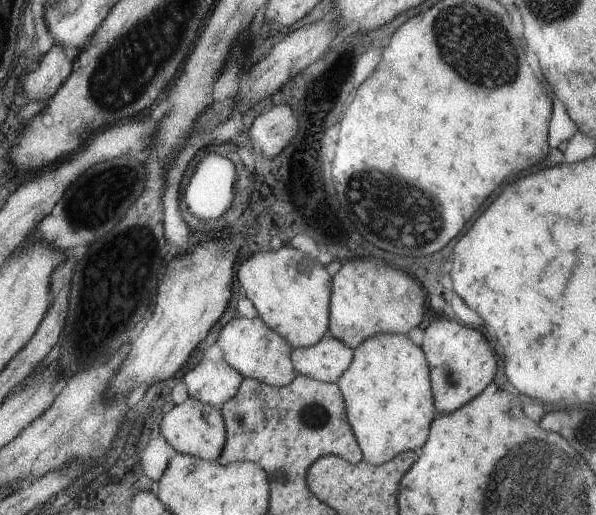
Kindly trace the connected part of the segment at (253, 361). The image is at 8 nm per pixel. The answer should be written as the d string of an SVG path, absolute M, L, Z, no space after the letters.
M238 316L222 328L216 343L223 353L223 359L243 377L256 379L272 387L281 387L290 384L297 375L290 358L292 346L268 328L258 316L250 319Z

